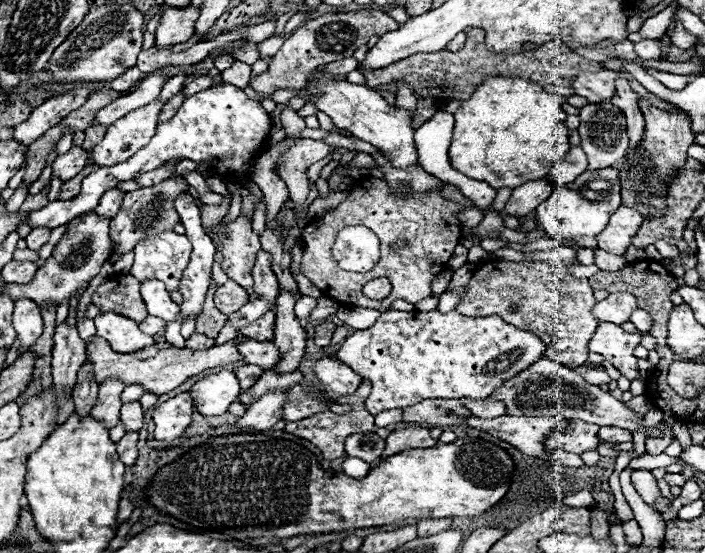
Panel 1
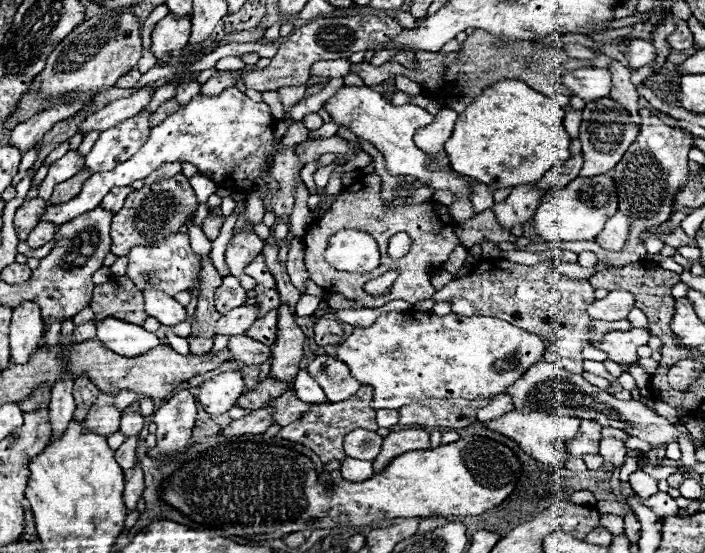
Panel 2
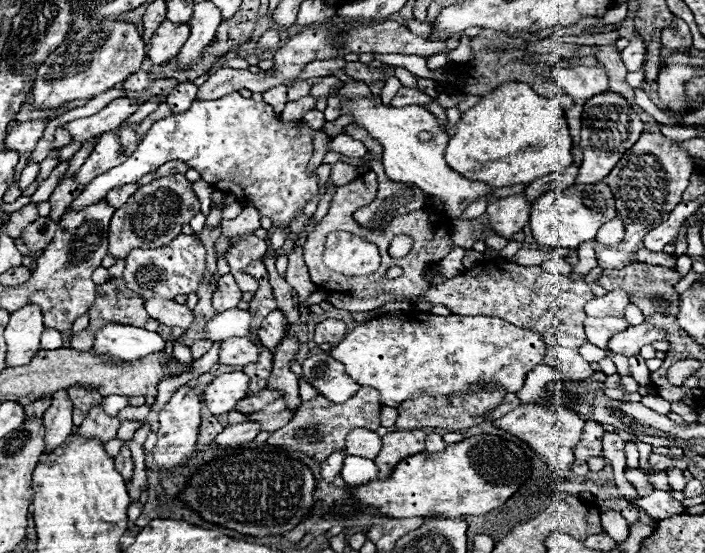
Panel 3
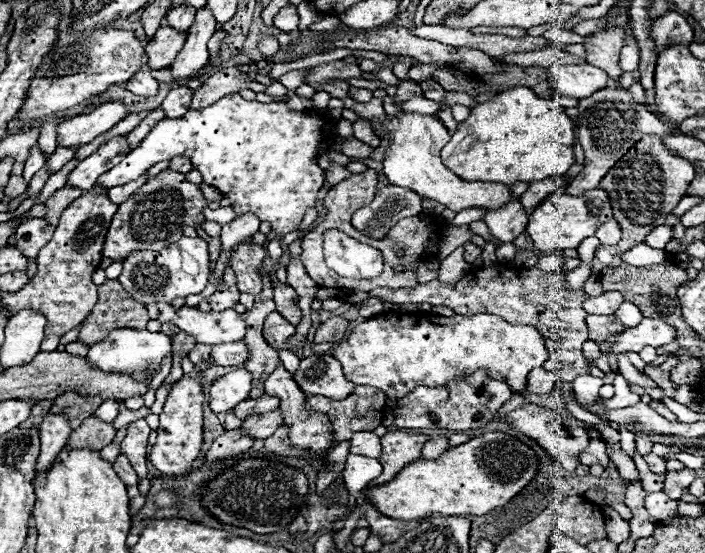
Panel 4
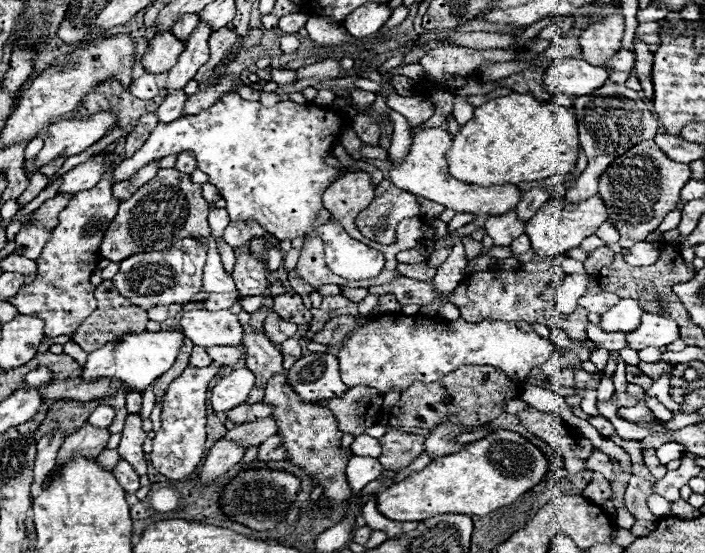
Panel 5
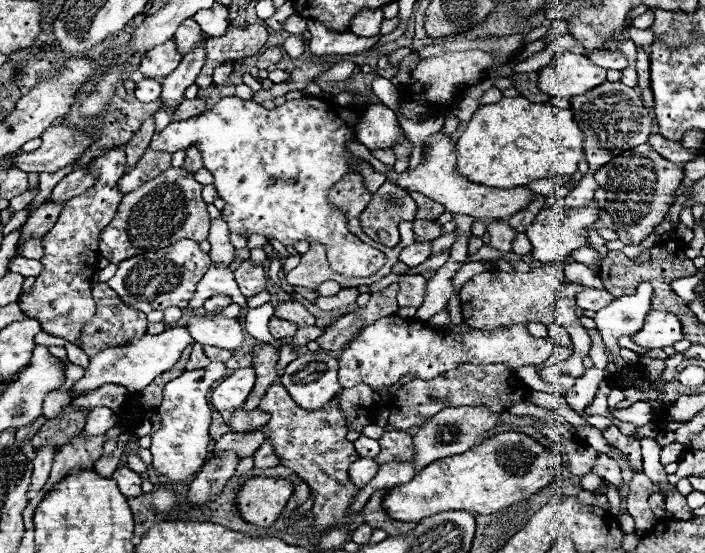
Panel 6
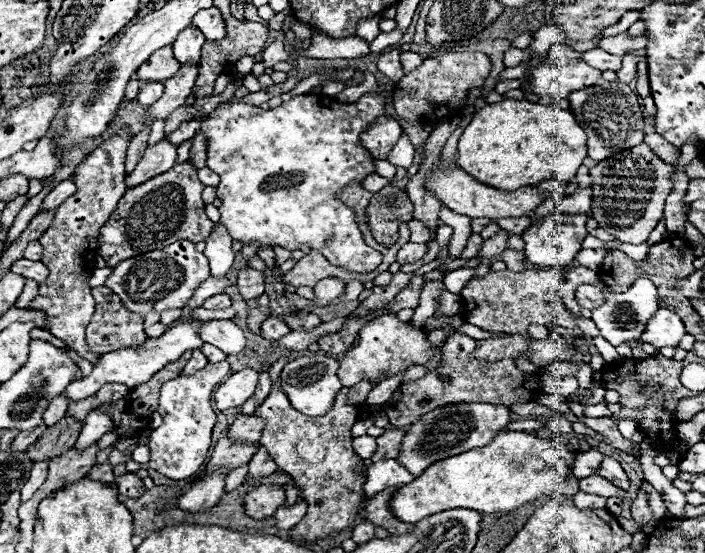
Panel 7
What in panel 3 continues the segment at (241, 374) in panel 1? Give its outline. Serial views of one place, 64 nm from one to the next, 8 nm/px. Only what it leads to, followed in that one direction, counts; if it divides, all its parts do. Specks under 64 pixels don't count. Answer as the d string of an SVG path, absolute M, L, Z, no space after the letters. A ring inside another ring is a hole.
M264 348L260 352L258 362L244 366L244 374L250 378L250 382L248 382L250 392L260 392L260 388L264 388L264 384L266 384L266 380L270 376L270 370L272 370L272 356L274 354L268 348Z

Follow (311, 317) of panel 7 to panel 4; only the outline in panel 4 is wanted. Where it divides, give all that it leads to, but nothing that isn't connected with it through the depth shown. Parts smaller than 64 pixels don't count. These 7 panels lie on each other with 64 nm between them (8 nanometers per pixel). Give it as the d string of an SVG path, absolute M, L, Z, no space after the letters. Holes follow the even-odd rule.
M274 274L272 276L272 288L274 288L274 302L276 302L276 310L294 326L300 324L302 312L298 308L298 296L294 292L294 288L290 288L288 284L282 284Z

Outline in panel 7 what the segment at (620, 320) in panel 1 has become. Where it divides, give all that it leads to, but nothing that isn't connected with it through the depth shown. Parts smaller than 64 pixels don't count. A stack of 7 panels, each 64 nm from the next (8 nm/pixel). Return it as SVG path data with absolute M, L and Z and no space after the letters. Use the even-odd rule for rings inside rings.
M582 284L576 288L576 300L582 308L598 308L600 304L604 304L604 294L602 290L598 290L596 286L590 286L590 284Z

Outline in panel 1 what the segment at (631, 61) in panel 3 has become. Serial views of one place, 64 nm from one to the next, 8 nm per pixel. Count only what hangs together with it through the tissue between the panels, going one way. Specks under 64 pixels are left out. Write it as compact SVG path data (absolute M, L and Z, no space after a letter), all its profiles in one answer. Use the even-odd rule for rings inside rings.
M640 40L634 44L636 54L640 60L660 60L662 58L662 44L660 40Z

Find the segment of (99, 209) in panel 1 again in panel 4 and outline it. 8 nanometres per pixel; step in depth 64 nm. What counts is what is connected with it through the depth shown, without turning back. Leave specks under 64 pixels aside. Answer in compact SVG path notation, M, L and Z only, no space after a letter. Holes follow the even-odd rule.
M146 174L140 176L138 180L134 180L134 182L124 184L124 186L114 186L112 190L108 190L108 198L110 198L114 204L122 204L122 202L126 202L144 182L146 182Z

